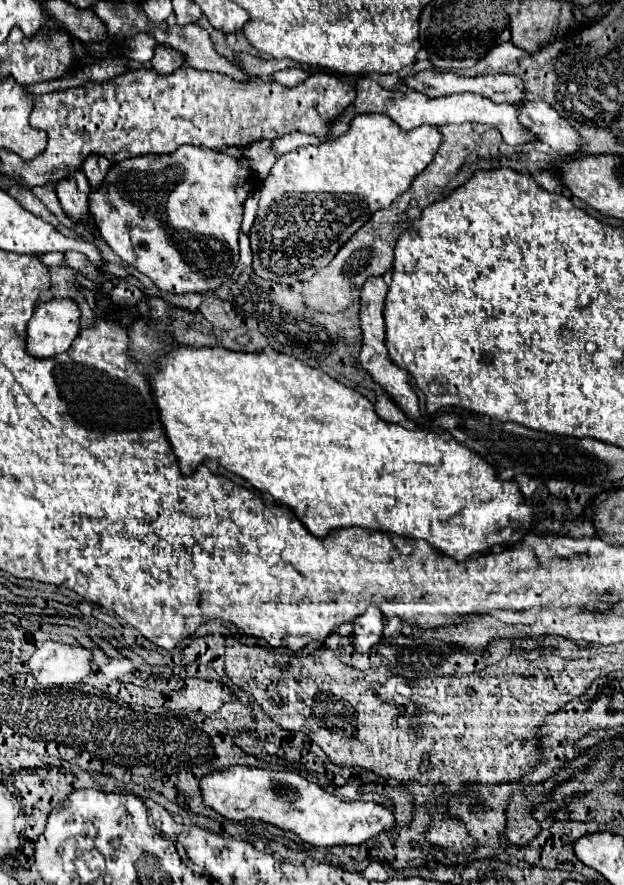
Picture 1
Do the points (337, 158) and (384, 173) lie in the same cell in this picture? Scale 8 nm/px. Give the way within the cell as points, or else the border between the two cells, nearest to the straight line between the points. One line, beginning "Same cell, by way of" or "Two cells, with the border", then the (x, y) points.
Same cell, by way of (341, 180)

